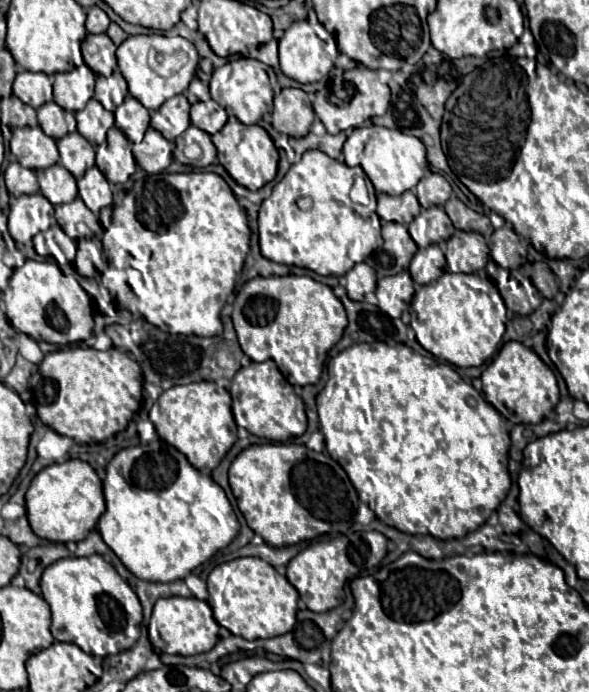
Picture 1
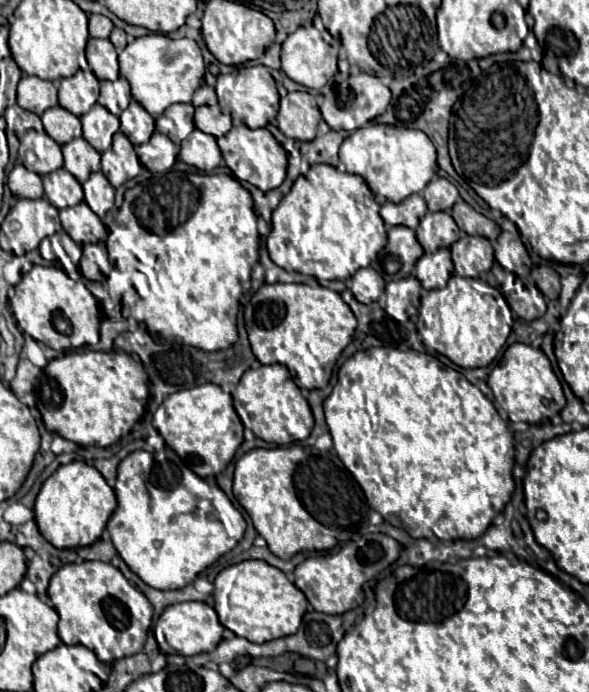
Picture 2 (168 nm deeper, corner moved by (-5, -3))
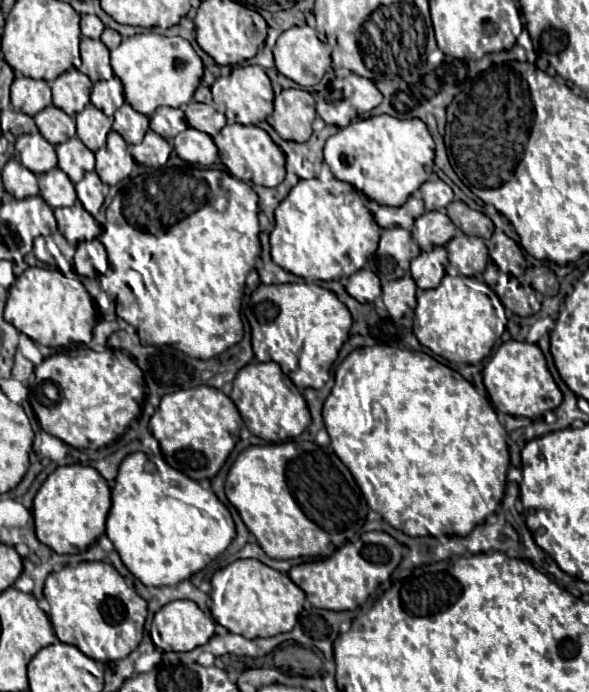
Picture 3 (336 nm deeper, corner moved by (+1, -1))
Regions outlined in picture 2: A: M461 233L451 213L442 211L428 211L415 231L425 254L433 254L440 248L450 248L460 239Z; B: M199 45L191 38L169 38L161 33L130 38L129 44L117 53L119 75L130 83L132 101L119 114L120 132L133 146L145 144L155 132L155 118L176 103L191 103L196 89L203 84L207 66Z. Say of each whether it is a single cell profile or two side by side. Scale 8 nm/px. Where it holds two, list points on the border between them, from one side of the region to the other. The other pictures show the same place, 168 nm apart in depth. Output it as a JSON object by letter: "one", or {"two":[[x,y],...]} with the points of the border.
{"A":"one","B":{"two":[[133,100],[137,101],[154,118]]}}

